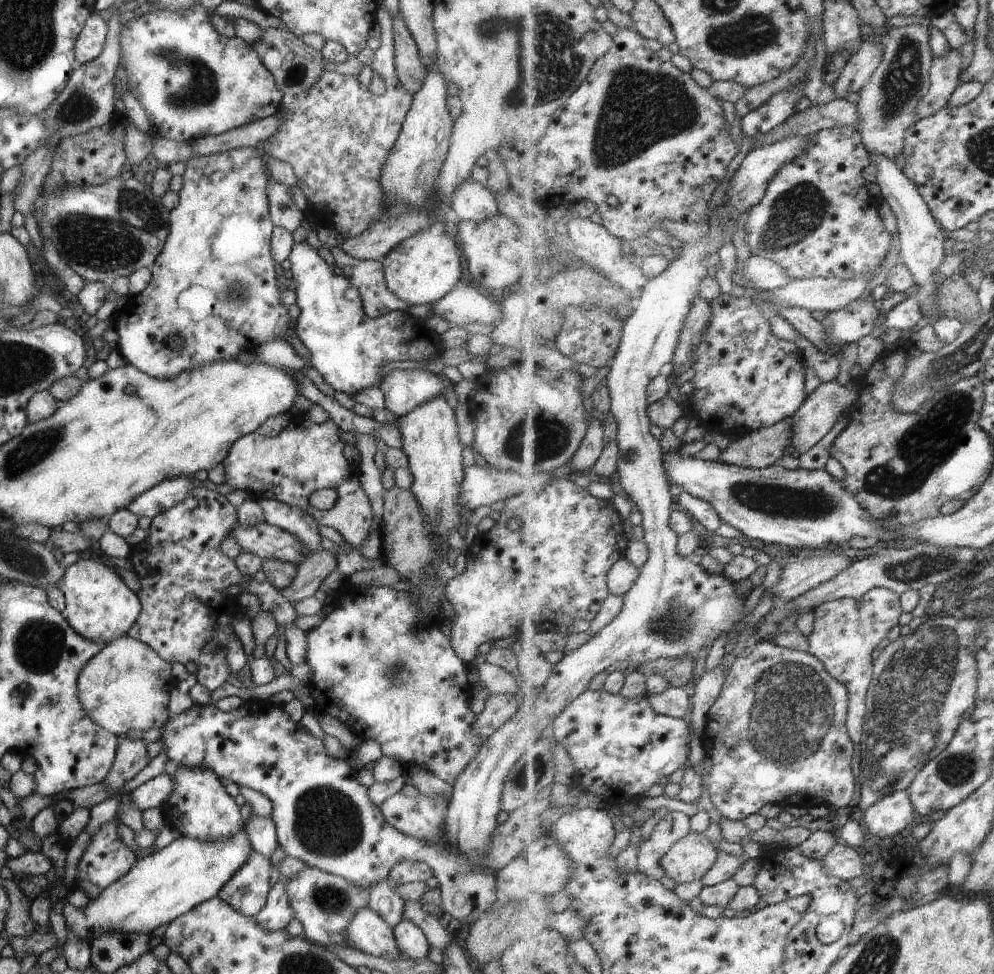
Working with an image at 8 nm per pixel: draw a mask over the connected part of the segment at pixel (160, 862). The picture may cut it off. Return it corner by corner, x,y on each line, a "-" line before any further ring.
250,804
240,806
242,826
234,835
214,841
179,835
165,848
136,859
123,876
108,884
95,898
89,899
84,907
75,907
63,898
62,915
67,932
87,943
107,931
150,934
157,926
169,924
196,904
214,897
252,851
244,831
250,814

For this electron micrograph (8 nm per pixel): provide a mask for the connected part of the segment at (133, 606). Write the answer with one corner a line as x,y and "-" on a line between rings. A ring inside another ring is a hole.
78,558
54,584
64,594
65,608
61,616
83,639
107,644
121,635
135,622
140,611
137,595
122,582
111,567
91,558

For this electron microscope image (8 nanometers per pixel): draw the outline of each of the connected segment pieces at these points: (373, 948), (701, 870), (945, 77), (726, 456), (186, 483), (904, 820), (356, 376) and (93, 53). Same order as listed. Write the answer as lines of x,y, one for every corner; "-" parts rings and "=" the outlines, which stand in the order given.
367,906
360,908
346,924
345,944
374,957
400,958
392,928
=
691,832
678,840
662,858
666,876
676,884
695,882
702,878
718,862
719,851
707,839
704,832
=
951,49
945,56
935,57
930,68
931,86
918,106
918,120
933,116
949,106
963,72
963,58
959,49
=
786,418
773,426
745,434
723,449
717,462
743,468
770,467
791,450
792,422
=
175,475
149,487
125,507
129,512
149,520
162,510
180,503
194,488
191,476
=
908,790
886,795
865,812
864,829
880,839
901,835
915,820
915,812
=
305,241
294,242
287,259
291,264
296,305
299,307
294,332
309,351
311,367
317,370
334,391
352,396
366,386
378,386
384,373
377,372
377,368
386,362
411,360
416,367
420,360
427,360
443,352
440,335
429,329
427,322
423,322
420,317
409,317
403,311
389,311
378,317
368,317
362,309
362,300
357,289
343,275
336,276
331,272
329,266
319,257
317,249
308,246
=
94,12
87,17
81,32
74,44
75,64
83,64
93,60
104,47
107,25

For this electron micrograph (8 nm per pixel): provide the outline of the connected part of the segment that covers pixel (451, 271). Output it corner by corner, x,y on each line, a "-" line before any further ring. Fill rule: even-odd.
441,228
417,231
396,244
381,258
386,287
408,305
427,305
445,296
461,278
459,245

